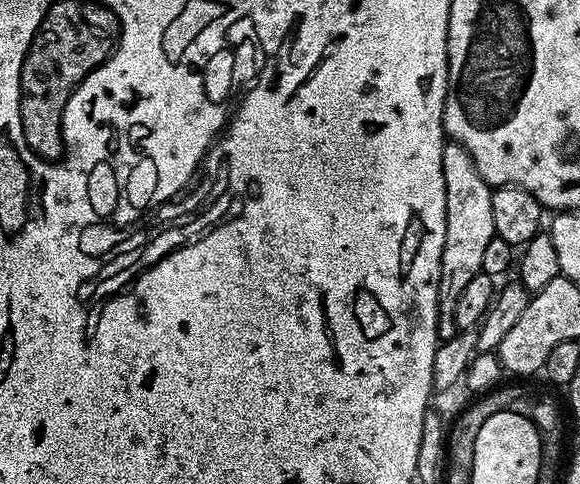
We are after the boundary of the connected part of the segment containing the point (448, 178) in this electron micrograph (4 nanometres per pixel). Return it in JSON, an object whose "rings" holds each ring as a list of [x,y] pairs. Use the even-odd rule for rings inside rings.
{"rings":[[[457,142],[442,146],[442,169],[446,187],[446,229],[440,258],[440,282],[438,283],[438,339],[450,340],[456,333],[454,311],[460,294],[468,282],[482,272],[484,249],[494,237],[492,222],[492,189],[480,178],[472,154]]]}

